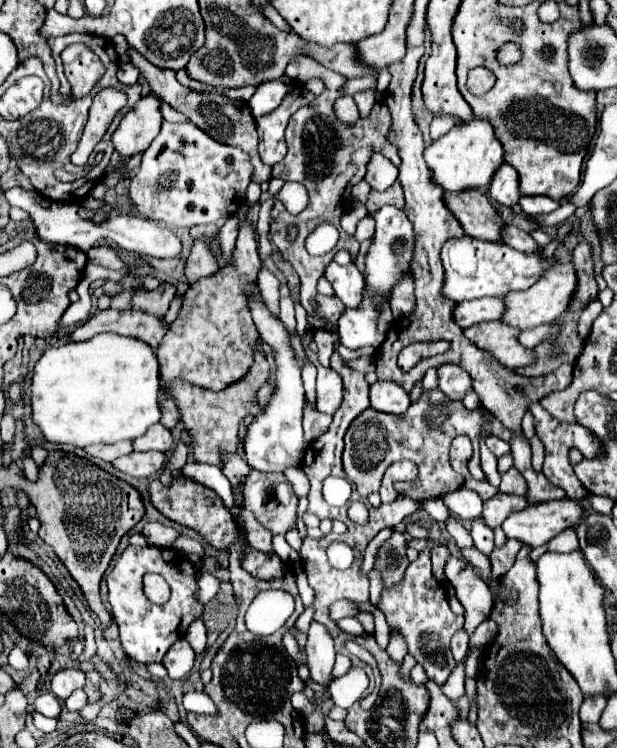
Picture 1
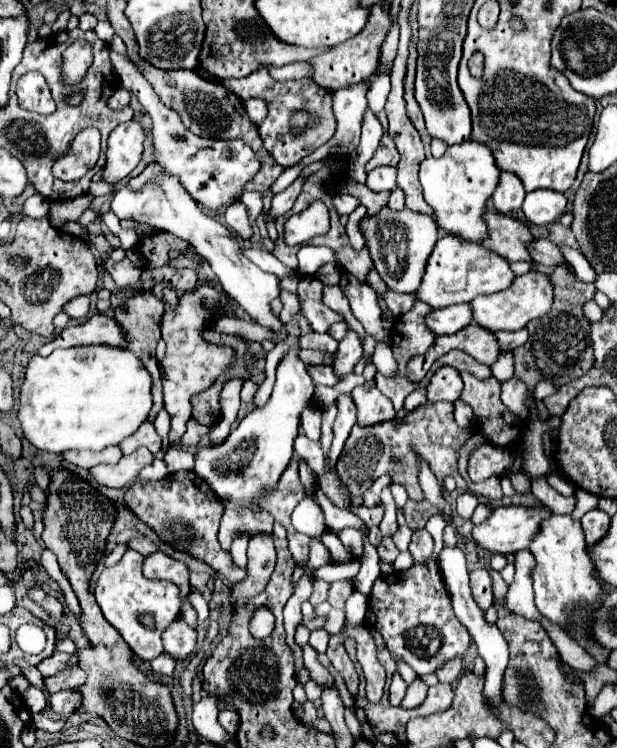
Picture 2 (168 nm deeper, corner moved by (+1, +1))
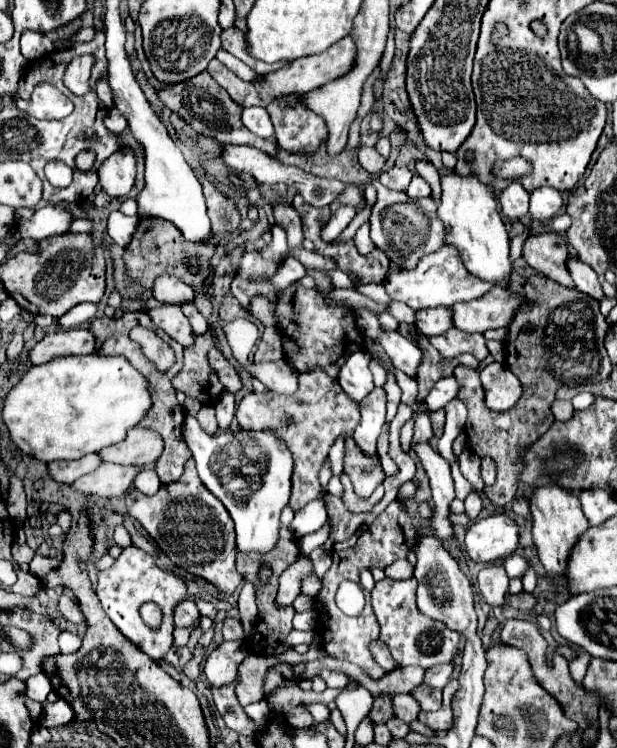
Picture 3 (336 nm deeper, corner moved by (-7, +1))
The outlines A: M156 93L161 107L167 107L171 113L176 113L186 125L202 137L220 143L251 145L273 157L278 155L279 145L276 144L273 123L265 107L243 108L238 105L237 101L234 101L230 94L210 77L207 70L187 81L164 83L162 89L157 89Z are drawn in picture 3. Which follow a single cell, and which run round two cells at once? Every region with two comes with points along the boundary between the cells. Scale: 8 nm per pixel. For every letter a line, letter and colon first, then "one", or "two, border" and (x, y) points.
A: two, border (243, 108), (241, 120), (249, 130), (258, 136), (271, 136), (274, 138)

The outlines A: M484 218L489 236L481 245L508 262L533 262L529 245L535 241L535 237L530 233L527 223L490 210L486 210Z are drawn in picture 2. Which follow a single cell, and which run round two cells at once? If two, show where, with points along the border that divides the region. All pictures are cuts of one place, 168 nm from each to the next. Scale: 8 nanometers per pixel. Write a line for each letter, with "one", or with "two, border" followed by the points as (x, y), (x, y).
A: one

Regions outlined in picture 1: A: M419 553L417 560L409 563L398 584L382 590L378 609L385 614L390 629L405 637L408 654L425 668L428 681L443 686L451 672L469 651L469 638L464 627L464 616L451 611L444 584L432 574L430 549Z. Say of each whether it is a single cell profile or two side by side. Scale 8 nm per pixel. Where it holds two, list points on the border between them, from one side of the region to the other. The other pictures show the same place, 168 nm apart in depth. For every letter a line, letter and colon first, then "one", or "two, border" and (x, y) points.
A: two, border (463, 627), (449, 640), (449, 647), (453, 658), (458, 662)

